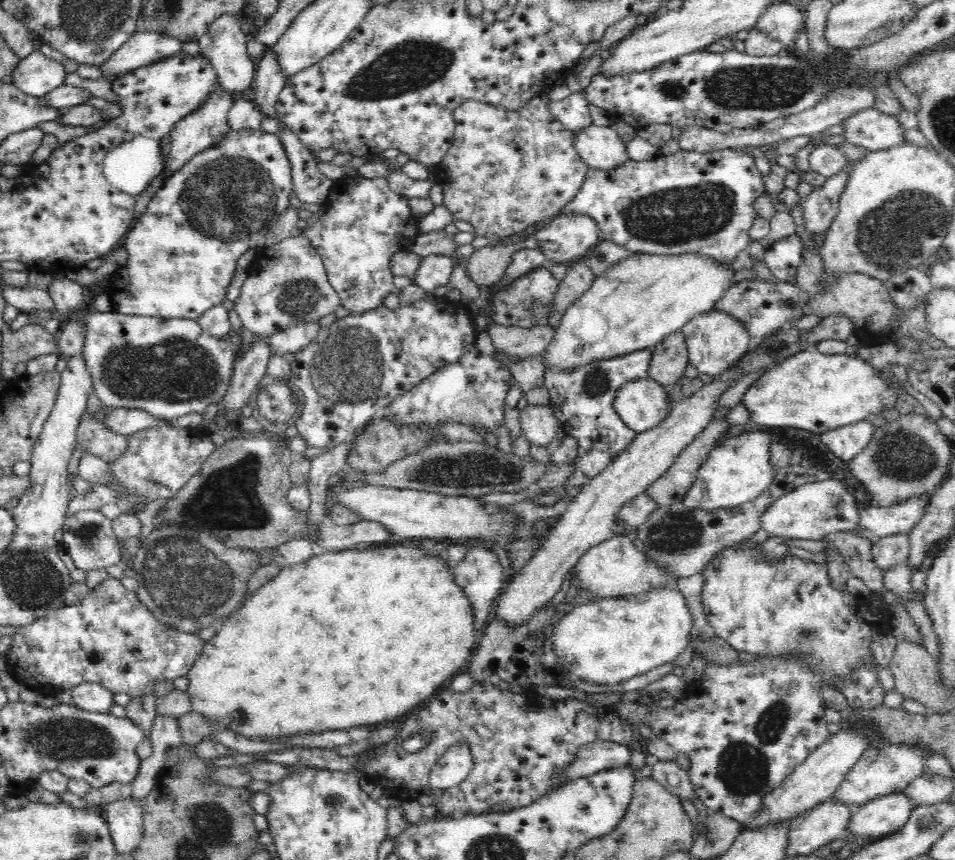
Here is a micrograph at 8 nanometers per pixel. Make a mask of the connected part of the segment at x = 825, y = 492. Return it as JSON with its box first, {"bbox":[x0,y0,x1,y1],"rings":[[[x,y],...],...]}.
{"bbox":[759,479,860,540],"rings":[[[832,479],[804,484],[769,504],[759,516],[759,528],[770,537],[818,540],[836,531],[854,531],[860,526],[860,505],[843,481]]]}

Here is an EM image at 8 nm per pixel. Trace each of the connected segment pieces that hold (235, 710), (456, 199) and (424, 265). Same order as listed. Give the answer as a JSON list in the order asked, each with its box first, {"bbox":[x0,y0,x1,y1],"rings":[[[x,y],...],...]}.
[{"bbox":[188,545,476,742],"rings":[[[397,545],[385,548],[367,548],[363,551],[347,549],[342,551],[325,551],[320,556],[312,556],[304,562],[294,565],[284,565],[282,570],[249,597],[241,606],[233,611],[221,623],[221,628],[209,641],[205,641],[201,653],[193,662],[188,674],[188,690],[192,711],[200,714],[210,726],[220,726],[222,730],[236,732],[238,736],[254,741],[266,740],[273,742],[278,738],[289,738],[302,732],[320,734],[330,730],[358,731],[366,725],[376,724],[384,720],[395,722],[403,718],[412,707],[420,702],[451,688],[453,673],[462,668],[466,658],[476,645],[471,615],[471,608],[462,590],[457,588],[451,577],[451,572],[440,556],[425,554],[423,548],[410,548]]]},{"bbox":[430,93,589,240],"rings":[[[543,93],[532,98],[520,112],[509,112],[508,110],[502,110],[501,108],[496,108],[495,106],[474,99],[464,99],[452,111],[453,120],[455,121],[454,140],[444,158],[430,169],[431,181],[442,186],[444,193],[443,205],[450,210],[450,215],[457,220],[464,220],[470,223],[475,228],[475,236],[484,236],[484,238],[489,240],[498,240],[518,234],[520,231],[527,229],[528,226],[536,224],[536,222],[542,222],[542,220],[546,220],[550,216],[556,216],[562,210],[561,208],[566,206],[580,190],[589,167],[580,158],[576,150],[574,133],[568,129],[564,129],[563,124],[551,115],[551,112],[548,110],[549,101],[549,95]]]},{"bbox":[413,254,455,295],"rings":[[[443,254],[421,257],[413,283],[420,286],[428,295],[433,294],[436,288],[448,284],[455,266],[454,263],[453,257]]]}]

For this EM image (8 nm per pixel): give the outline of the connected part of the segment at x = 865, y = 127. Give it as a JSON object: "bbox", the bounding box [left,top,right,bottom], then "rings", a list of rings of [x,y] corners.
{"bbox":[841,107,907,151],"rings":[[[876,107],[852,116],[852,118],[842,122],[841,125],[844,126],[843,134],[847,142],[870,151],[888,150],[889,148],[896,148],[896,146],[900,147],[900,144],[907,142],[906,129],[894,116],[880,112]]]}

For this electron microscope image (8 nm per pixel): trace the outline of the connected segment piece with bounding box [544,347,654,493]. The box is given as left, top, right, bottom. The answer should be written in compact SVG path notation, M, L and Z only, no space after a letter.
M644 347L608 360L594 361L578 366L570 372L547 372L544 385L548 389L550 406L556 412L561 434L576 439L578 454L572 461L573 471L564 482L562 490L574 493L583 490L598 474L623 454L637 438L637 432L629 428L614 408L616 394L626 382L648 378L654 347Z

